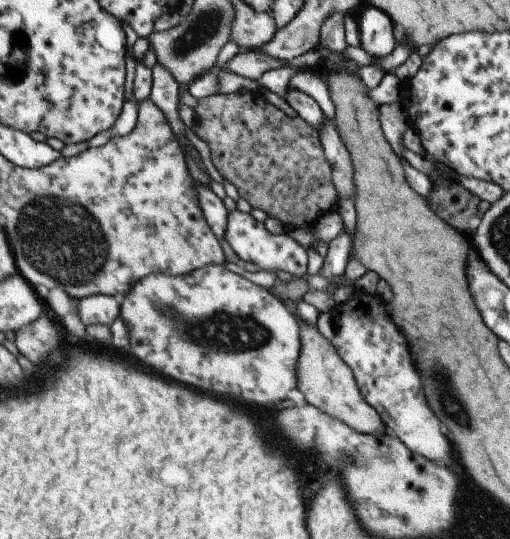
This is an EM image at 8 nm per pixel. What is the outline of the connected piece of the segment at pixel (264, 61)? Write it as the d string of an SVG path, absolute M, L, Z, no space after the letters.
M240 50L226 65L226 71L247 77L253 81L259 81L265 72L279 67L289 65L290 61L281 61L281 59L266 55L262 50Z

